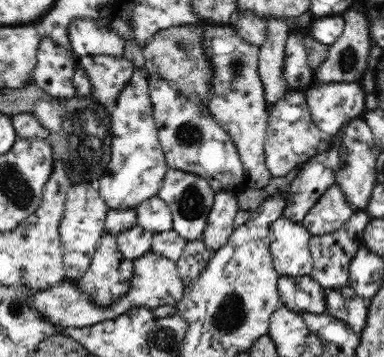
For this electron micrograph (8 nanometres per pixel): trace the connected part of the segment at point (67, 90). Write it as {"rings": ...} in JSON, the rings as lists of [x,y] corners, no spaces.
{"rings":[[[43,35],[37,49],[37,63],[31,73],[32,83],[46,91],[53,101],[78,97],[72,82],[72,75],[80,68],[78,58]]]}

